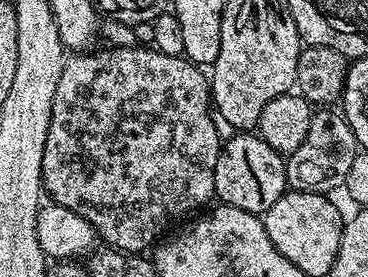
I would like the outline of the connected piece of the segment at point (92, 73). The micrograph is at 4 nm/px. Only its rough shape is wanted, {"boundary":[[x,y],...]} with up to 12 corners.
{"boundary":[[71,54],[45,194],[142,253],[215,198],[210,79]]}

